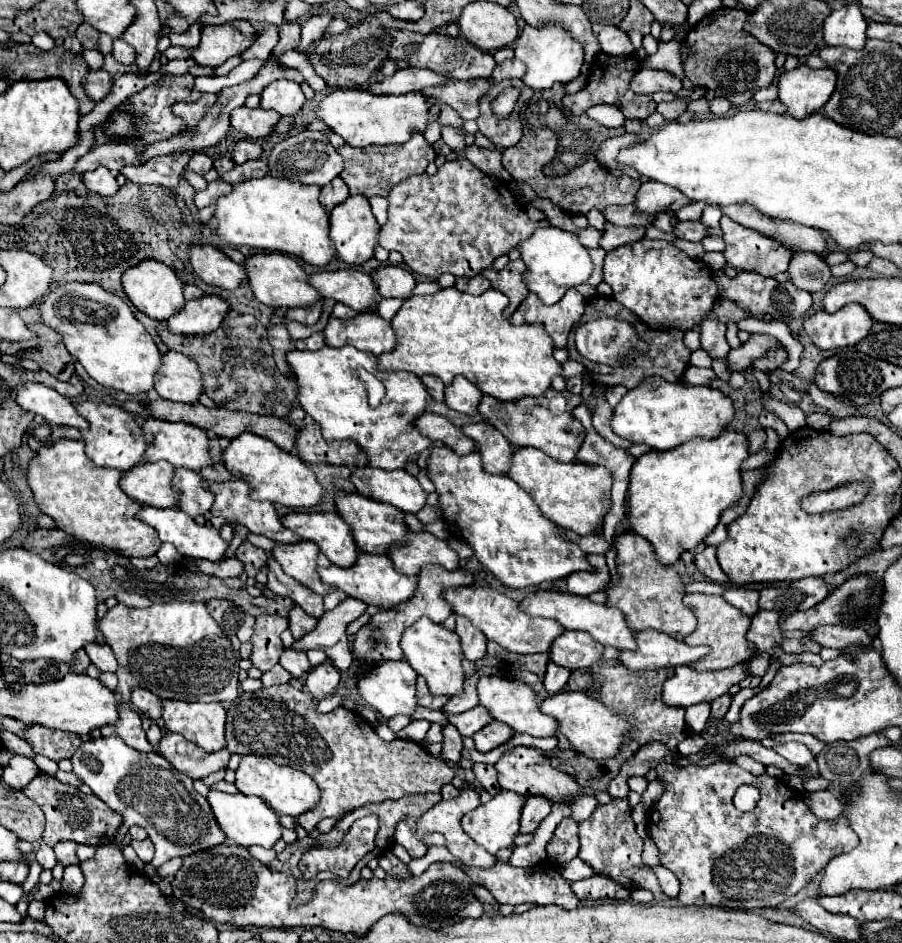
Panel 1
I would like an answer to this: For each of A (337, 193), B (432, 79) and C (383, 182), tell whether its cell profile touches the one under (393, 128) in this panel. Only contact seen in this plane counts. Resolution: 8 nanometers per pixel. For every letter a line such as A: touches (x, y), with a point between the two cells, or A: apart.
A: apart
B: touches (390, 93)
C: touches (383, 144)

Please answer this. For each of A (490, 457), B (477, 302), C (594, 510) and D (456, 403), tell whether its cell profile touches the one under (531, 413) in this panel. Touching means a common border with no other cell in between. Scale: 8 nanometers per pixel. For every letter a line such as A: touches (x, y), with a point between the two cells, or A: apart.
A: touches (500, 432)
B: touches (516, 399)
C: touches (546, 454)
D: touches (479, 404)

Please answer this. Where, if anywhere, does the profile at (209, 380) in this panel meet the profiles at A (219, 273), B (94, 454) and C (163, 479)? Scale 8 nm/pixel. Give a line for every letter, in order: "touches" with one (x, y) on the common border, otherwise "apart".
A: apart
B: apart
C: apart

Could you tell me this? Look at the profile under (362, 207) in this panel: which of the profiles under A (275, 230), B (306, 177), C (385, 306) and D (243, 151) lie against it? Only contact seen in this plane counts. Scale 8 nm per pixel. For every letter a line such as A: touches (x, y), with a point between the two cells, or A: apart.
A: touches (330, 237)
B: apart
C: apart
D: apart

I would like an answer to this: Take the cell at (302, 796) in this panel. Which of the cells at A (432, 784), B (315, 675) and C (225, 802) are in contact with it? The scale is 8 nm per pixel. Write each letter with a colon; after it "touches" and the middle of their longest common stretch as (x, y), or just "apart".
A: touches (296, 770)
B: apart
C: touches (262, 800)

